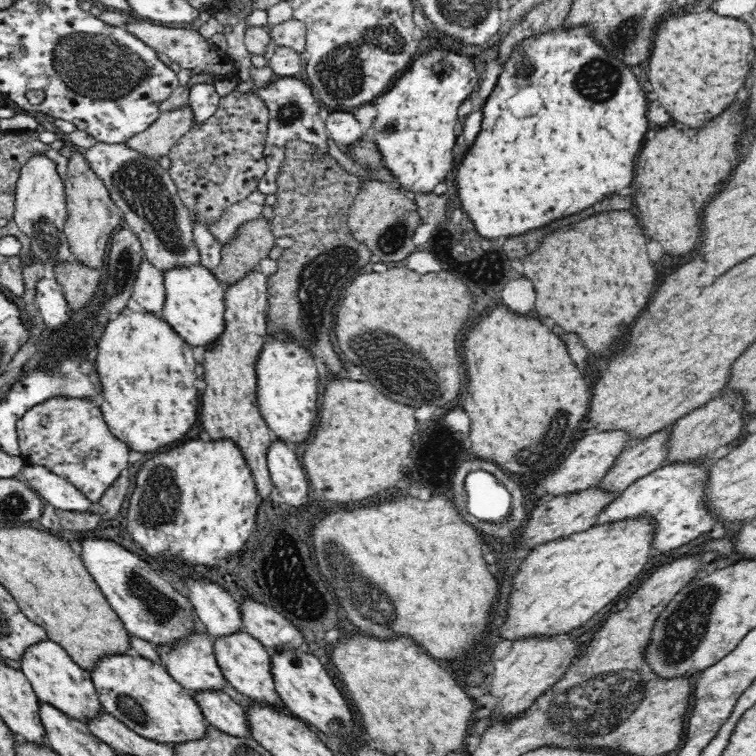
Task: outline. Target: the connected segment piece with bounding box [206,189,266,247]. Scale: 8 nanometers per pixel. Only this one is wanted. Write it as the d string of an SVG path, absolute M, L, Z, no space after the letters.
M258 189L254 190L248 198L234 202L228 206L228 210L216 220L216 222L206 222L206 228L223 246L228 246L234 242L238 227L246 221L258 219L261 216L266 194Z

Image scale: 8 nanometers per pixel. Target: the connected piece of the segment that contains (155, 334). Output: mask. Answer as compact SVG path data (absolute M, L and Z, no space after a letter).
M126 308L108 321L97 349L94 367L102 385L98 405L109 431L145 456L181 443L196 424L201 407L194 386L200 369L192 346L161 316Z

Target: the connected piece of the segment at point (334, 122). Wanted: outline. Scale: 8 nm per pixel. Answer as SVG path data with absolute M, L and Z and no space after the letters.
M330 111L325 121L328 136L347 152L350 145L362 142L364 128L350 111Z

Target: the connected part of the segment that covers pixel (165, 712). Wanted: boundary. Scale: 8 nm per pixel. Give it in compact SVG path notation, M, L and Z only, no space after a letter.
M136 653L107 654L90 671L102 708L139 736L174 748L182 742L204 738L208 723L192 692L178 684L160 665Z

